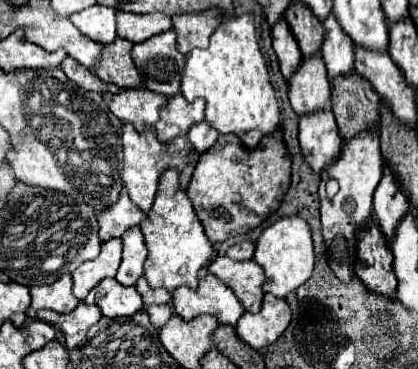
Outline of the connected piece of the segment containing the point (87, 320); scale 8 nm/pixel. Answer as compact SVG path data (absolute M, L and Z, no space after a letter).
M78 303L78 307L72 313L60 315L56 311L42 309L42 311L38 311L36 317L42 319L42 321L48 321L54 327L58 327L64 333L66 347L76 349L84 343L88 329L102 319L102 313L100 313L100 307L96 307L96 305Z

